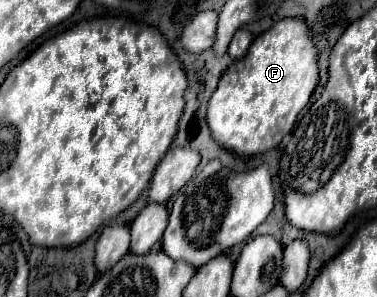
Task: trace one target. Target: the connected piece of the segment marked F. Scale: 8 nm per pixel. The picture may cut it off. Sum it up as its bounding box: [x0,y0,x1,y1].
[207,19,317,159]

